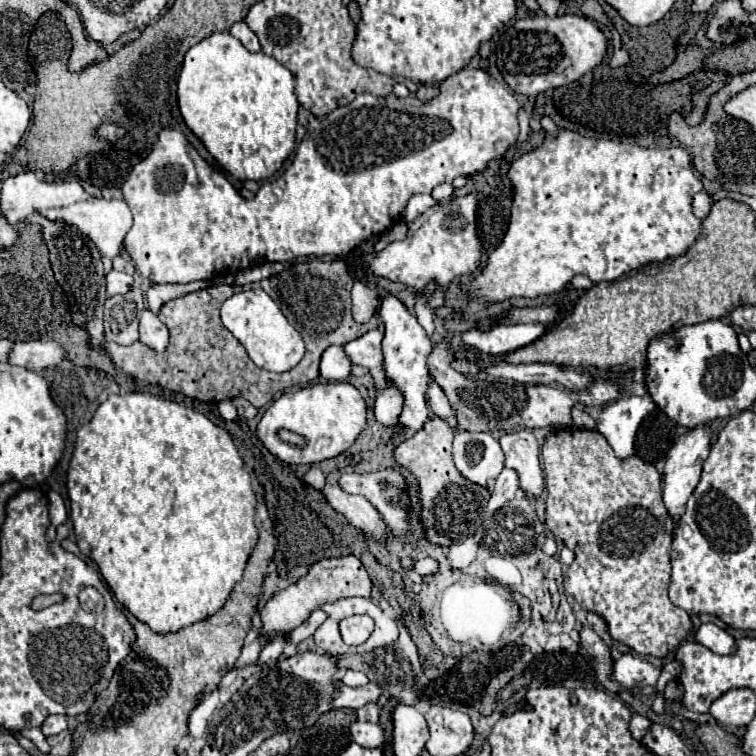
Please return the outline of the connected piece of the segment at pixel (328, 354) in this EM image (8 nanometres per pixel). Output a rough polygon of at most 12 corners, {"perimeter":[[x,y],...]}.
{"perimeter":[[332,345],[320,361],[320,377],[344,381],[352,361],[344,347]]}

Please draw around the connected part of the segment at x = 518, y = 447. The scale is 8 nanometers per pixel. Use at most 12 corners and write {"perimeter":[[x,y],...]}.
{"perimeter":[[530,429],[500,439],[520,487],[542,493],[540,447]]}

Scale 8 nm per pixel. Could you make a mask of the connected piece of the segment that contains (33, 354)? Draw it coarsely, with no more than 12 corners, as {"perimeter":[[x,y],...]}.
{"perimeter":[[56,341],[14,345],[8,363],[54,369],[68,355]]}

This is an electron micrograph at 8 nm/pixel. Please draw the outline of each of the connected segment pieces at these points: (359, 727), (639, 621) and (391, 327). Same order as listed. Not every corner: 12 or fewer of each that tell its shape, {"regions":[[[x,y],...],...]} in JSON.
{"regions":[[[354,721],[352,741],[362,747],[380,747],[382,729],[376,723]],[[598,431],[542,447],[564,591],[612,639],[666,657],[668,597],[660,475]],[[386,293],[386,377],[404,393],[400,423],[428,421],[426,357],[432,341],[406,305]]]}

